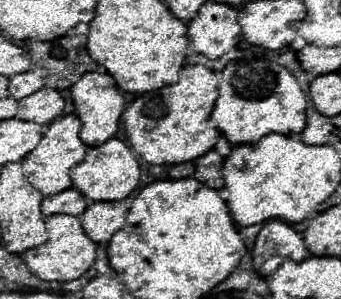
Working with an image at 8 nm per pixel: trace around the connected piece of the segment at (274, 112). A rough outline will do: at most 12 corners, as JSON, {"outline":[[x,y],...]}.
{"outline":[[234,59],[210,123],[232,145],[300,133],[306,97],[286,67]]}

